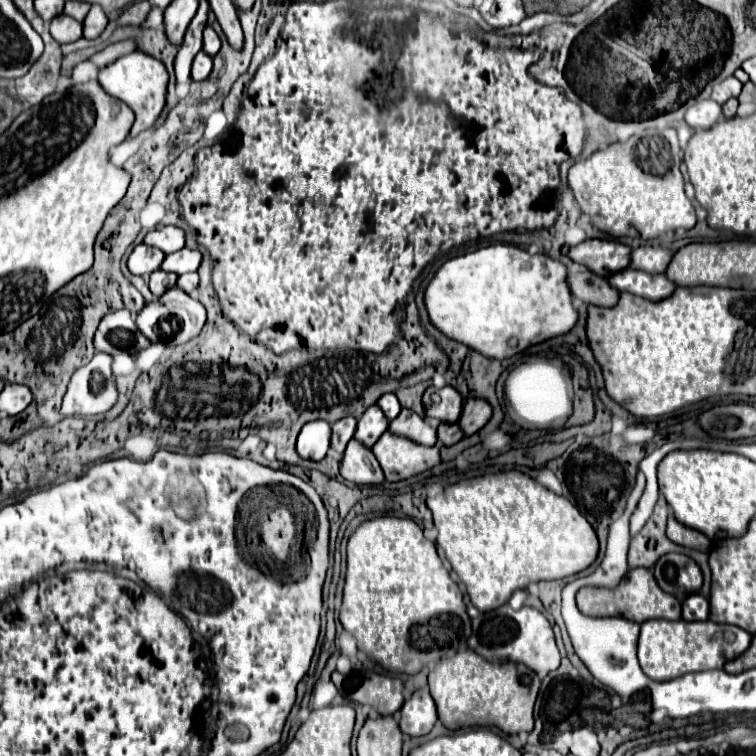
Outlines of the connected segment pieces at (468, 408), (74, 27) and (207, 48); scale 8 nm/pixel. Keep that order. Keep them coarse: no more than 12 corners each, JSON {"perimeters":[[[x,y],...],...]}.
{"perimeters":[[[468,398],[458,424],[466,436],[492,418],[486,400]],[[58,14],[50,22],[52,38],[60,44],[82,38],[82,22]],[[208,24],[204,28],[204,52],[216,56],[220,38]]]}

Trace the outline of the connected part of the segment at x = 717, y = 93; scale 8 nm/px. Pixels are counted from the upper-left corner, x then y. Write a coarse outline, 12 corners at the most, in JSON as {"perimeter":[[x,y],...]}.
{"perimeter":[[734,76],[712,90],[712,100],[724,104],[740,96],[742,82]]}

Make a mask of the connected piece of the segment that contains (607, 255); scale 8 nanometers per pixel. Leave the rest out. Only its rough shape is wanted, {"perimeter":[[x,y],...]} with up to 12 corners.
{"perimeter":[[584,240],[568,250],[600,276],[630,266],[630,248],[616,240]]}

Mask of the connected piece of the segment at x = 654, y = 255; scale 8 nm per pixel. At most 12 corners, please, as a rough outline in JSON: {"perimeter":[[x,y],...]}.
{"perimeter":[[654,244],[632,252],[632,266],[666,272],[672,252]]}

